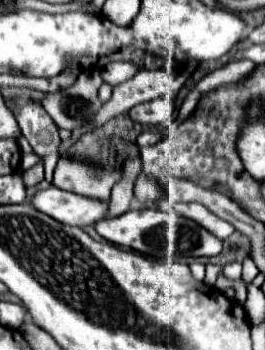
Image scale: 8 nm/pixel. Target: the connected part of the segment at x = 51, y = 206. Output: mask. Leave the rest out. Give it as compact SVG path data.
M56 186L40 190L32 198L32 206L36 210L52 216L62 224L80 226L80 228L102 220L108 212L108 204L110 200L92 200L88 196L58 190Z

